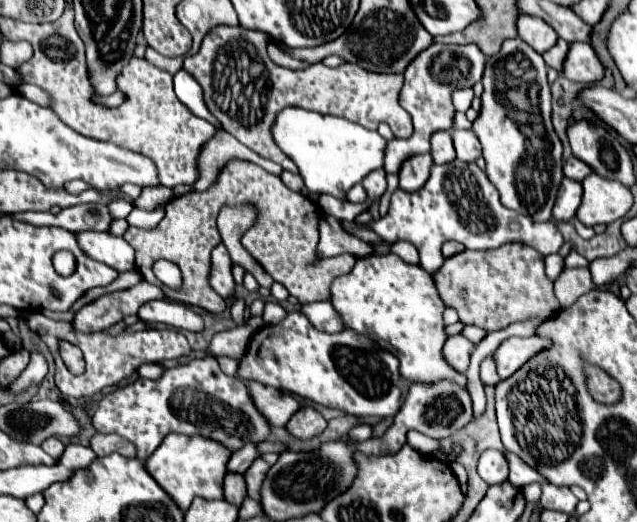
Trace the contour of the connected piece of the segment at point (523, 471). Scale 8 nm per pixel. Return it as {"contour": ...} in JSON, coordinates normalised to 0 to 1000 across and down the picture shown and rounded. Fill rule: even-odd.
{"contour":[[[791,866],[794,881],[797,881],[797,893],[801,893],[801,912],[797,920],[807,927],[807,931],[826,931],[832,923],[854,923],[851,912],[845,912],[845,904],[838,904],[826,885],[819,885],[813,874],[807,874],[804,866]]]}

